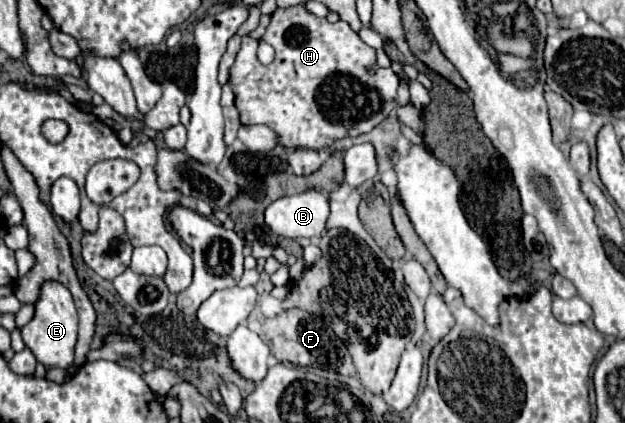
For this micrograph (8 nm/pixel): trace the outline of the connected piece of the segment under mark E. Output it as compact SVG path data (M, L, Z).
M45 282L41 296L35 302L35 316L29 324L21 328L25 346L35 354L35 358L47 368L71 368L75 362L75 344L77 344L77 308L73 304L71 292L57 282Z

